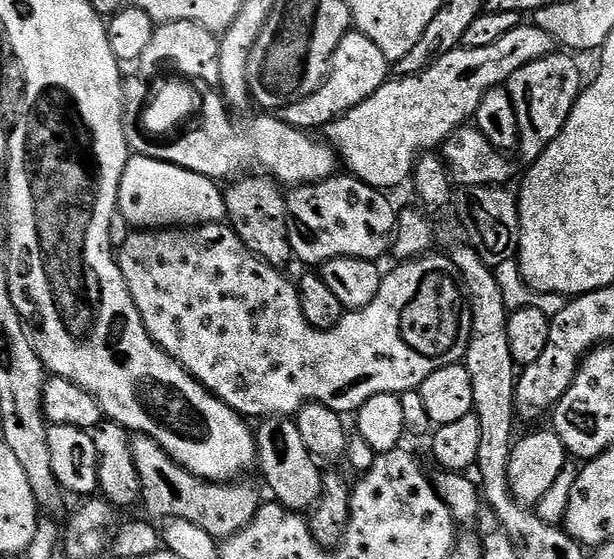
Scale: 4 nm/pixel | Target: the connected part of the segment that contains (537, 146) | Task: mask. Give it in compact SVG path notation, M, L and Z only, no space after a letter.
M553 53L545 59L535 59L534 62L526 64L522 69L518 69L518 73L511 75L506 84L514 101L514 113L518 113L518 155L525 161L537 159L546 149L546 145L550 145L550 141L554 141L554 137L562 133L582 90L580 67L572 60L575 58L568 53L560 54L564 55Z

